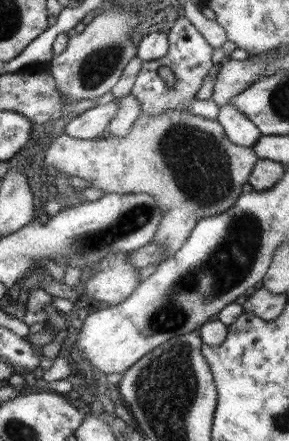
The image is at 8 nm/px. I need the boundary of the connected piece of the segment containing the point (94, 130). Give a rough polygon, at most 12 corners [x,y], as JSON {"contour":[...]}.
{"contour":[[114,100],[65,121],[60,131],[75,139],[106,134],[118,112]]}

